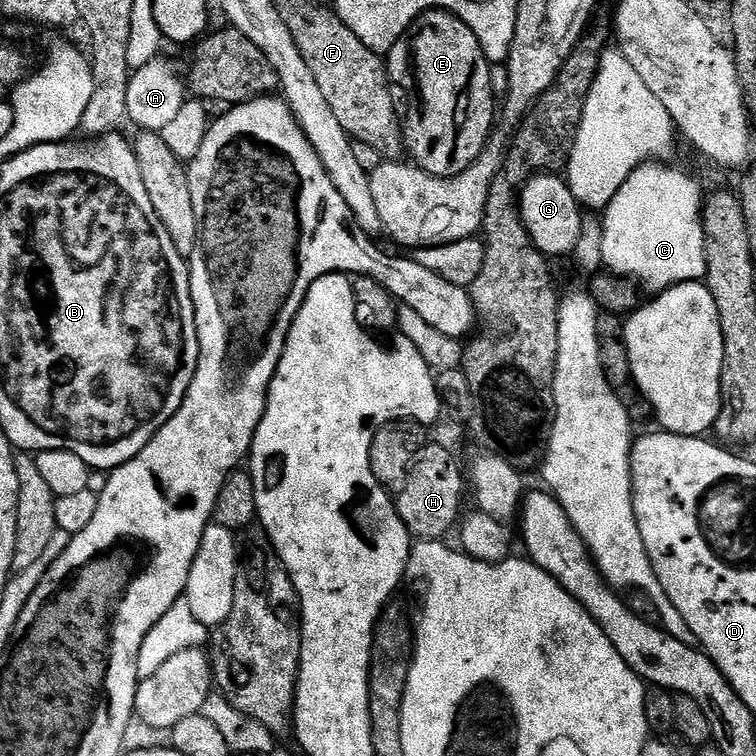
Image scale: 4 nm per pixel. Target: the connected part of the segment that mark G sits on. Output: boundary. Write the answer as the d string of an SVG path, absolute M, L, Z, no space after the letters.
M536 174L524 186L523 192L520 193L518 201L520 206L520 217L526 226L526 230L530 234L530 238L538 250L549 258L555 256L571 257L578 246L578 238L582 238L582 222L585 218L585 213L582 211L582 205L574 198L574 194L570 190L567 179L560 180L556 174Z

